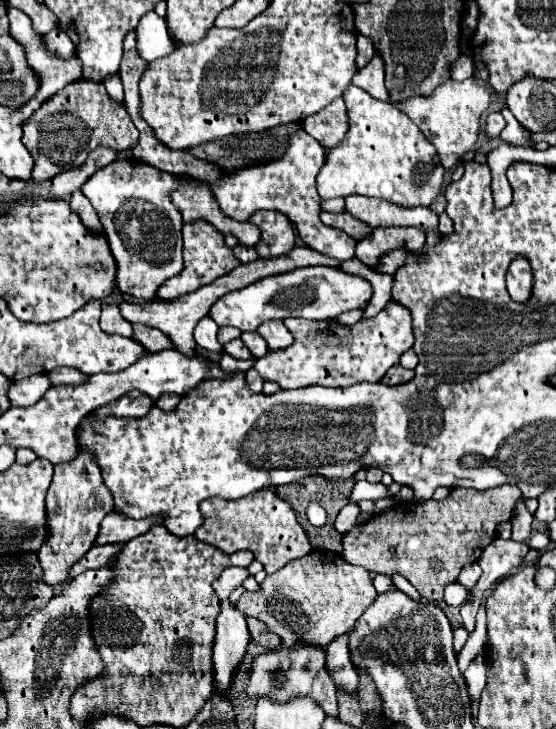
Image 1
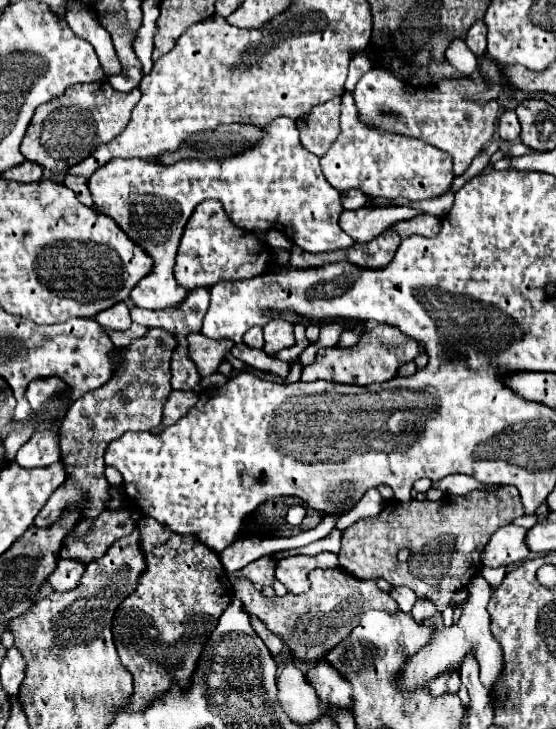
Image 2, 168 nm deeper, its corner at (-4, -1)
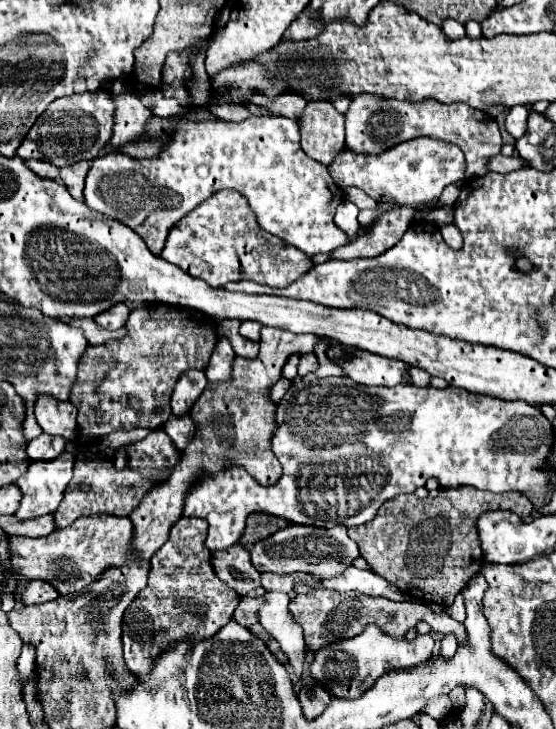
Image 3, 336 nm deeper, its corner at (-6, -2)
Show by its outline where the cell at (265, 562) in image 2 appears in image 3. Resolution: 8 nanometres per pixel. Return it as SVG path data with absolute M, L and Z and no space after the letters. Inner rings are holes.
M289 525L285 529L279 529L275 535L255 543L251 549L251 563L259 573L287 575L303 571L313 573L321 579L329 579L343 573L355 557L359 557L359 549L347 537L347 529L343 525L335 525L331 529L313 525Z

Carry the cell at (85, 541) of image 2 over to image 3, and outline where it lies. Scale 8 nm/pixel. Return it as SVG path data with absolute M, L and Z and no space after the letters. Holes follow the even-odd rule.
M87 515L75 519L69 527L57 529L47 537L15 537L11 535L11 555L19 573L27 579L51 581L61 595L85 589L111 563L123 563L123 553L129 547L133 525L127 517Z

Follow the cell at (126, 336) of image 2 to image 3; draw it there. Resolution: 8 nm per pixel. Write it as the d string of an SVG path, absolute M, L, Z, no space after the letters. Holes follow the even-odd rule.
M75 319L75 321L71 321L71 325L81 327L85 331L85 337L87 337L89 345L105 345L107 341L115 339L115 333L113 331L107 331L107 329L99 327L93 319L83 319L83 321Z

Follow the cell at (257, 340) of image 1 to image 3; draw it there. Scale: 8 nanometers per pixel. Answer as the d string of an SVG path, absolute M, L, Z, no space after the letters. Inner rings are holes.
M243 321L239 329L239 333L249 341L259 341L259 331L261 331L261 325L257 321Z

